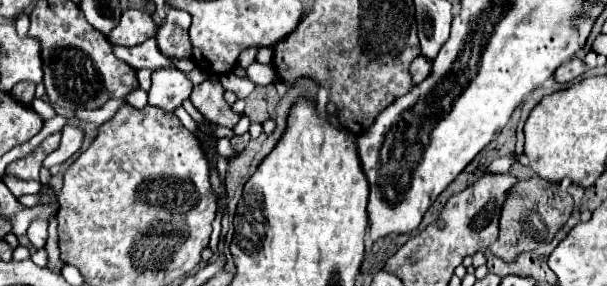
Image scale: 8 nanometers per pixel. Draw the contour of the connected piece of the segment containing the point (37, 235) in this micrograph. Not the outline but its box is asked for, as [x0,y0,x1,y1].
[28,221,48,249]

